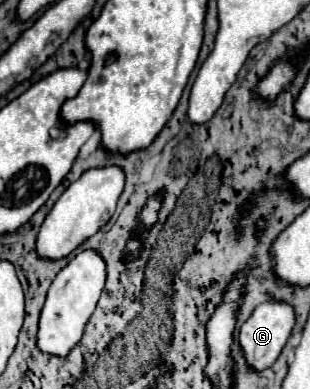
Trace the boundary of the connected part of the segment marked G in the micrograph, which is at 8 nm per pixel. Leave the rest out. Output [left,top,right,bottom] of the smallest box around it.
[238,302,294,372]

